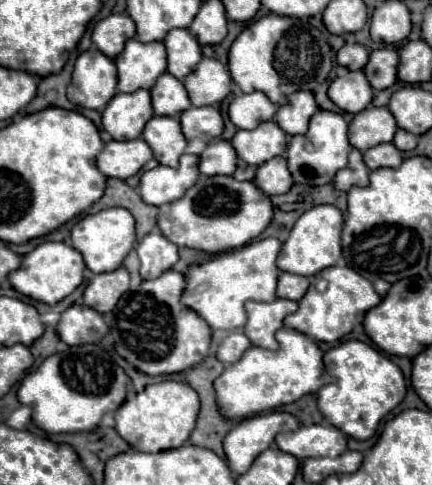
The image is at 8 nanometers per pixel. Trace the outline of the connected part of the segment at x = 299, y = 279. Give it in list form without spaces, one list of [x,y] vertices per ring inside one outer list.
[[[281,273],[279,275],[279,283],[277,283],[277,297],[285,297],[285,299],[293,299],[299,301],[305,291],[309,289],[309,279],[303,275],[295,275],[295,273]]]

